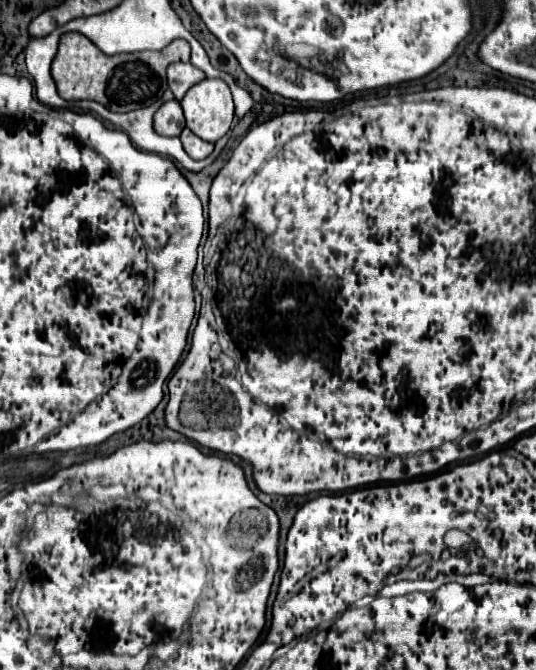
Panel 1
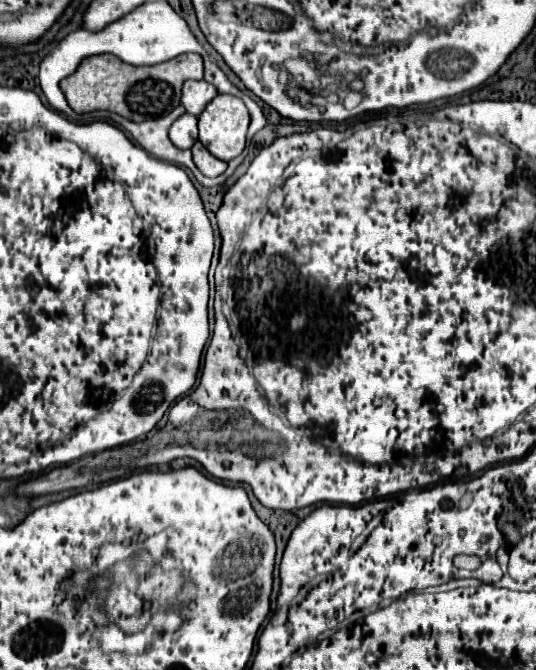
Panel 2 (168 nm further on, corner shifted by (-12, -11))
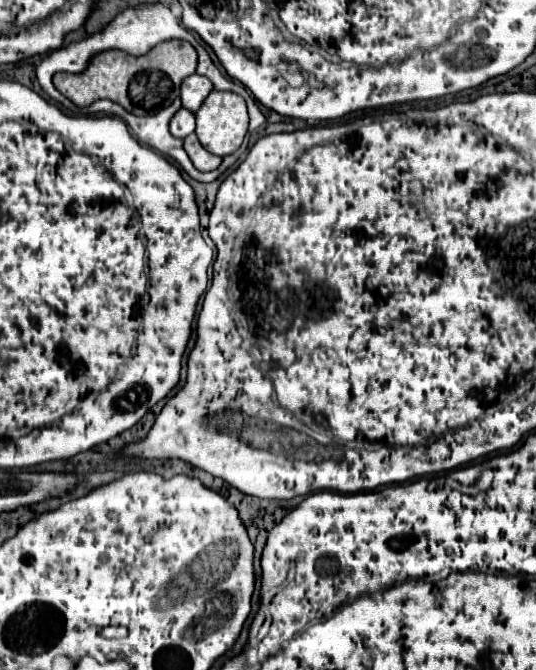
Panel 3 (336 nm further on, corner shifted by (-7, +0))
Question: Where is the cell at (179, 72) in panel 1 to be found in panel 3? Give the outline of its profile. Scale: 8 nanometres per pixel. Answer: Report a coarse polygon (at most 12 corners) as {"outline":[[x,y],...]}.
{"outline":[[187,77],[181,85],[183,107],[195,113],[213,85],[207,77]]}

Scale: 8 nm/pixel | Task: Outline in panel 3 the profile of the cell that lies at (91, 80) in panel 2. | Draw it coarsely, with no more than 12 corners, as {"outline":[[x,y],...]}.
{"outline":[[173,39],[143,57],[119,49],[53,83],[79,107],[133,115],[169,107],[197,51]]}

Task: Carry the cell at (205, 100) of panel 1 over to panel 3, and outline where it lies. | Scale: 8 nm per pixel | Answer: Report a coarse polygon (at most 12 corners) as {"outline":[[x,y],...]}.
{"outline":[[217,91],[203,101],[197,137],[225,157],[245,139],[241,95]]}

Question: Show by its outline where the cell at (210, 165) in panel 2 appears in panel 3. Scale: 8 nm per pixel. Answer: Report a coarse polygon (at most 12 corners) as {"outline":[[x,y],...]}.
{"outline":[[191,133],[185,151],[199,171],[213,171],[221,157],[209,153]]}

